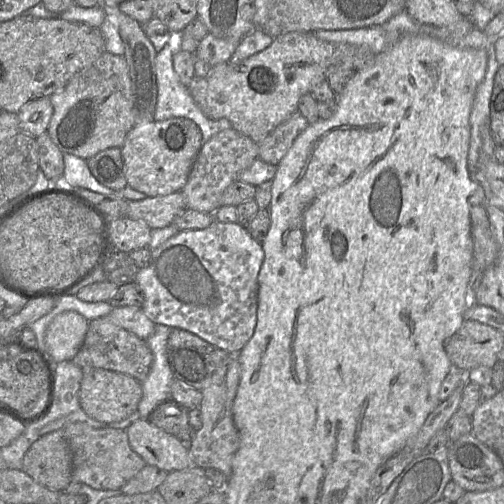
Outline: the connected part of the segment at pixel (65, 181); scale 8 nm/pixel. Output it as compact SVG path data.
M63 153L64 172L62 181L57 183L57 187L64 188L84 188L106 196L121 198L119 191L100 184L90 172L86 160L72 154Z

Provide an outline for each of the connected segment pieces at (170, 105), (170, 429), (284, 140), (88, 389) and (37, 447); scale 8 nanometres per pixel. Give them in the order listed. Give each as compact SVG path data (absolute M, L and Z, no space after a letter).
M167 44L156 55L157 104L155 121L184 117L195 122L201 130L203 144L222 130L232 128L226 118L213 120L204 115L184 86L173 67L173 56Z
M167 399L159 404L147 417L149 422L181 442L190 442L193 429L189 424L188 411L185 406L173 399Z
M294 113L258 143L258 158L277 166L308 124L307 119L301 113Z
M102 368L82 369L80 384L80 407L91 418L100 422L118 422L137 410L142 398L142 384L137 379Z
M62 429L41 436L24 455L22 470L50 490L65 490L72 482L72 456Z

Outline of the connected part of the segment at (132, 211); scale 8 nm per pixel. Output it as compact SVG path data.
M178 191L165 196L130 201L125 217L143 221L153 230L171 225L185 209L187 208L184 195L182 191Z

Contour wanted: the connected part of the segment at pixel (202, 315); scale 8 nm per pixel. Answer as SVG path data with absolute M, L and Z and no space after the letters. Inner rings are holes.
M214 221L204 229L179 231L153 249L148 265L139 270L134 282L144 298L142 309L155 324L187 330L230 354L238 354L256 327L258 274L263 260L261 243L242 224Z

